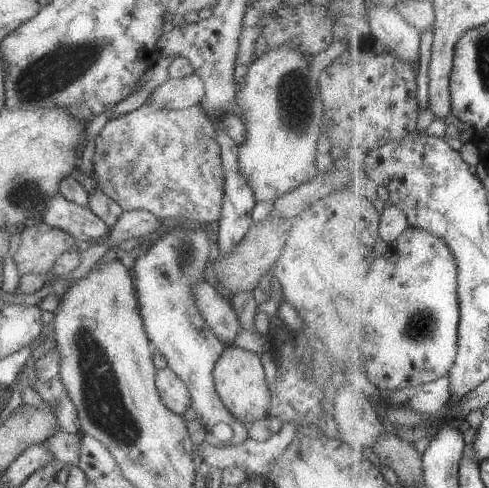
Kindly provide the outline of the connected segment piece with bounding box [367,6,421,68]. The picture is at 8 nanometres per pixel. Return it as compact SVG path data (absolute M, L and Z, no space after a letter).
M377 6L371 8L367 15L375 40L383 42L385 47L399 56L399 60L409 62L416 68L421 58L419 30L411 26L397 8Z

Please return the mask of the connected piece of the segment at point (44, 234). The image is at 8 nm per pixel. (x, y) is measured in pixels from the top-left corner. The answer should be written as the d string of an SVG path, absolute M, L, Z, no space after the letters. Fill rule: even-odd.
M41 220L19 229L21 244L12 255L19 276L23 274L45 275L55 260L72 249L74 239L57 228L49 227Z

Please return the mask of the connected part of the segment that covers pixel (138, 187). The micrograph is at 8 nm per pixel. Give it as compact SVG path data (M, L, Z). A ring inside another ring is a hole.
M144 102L137 109L109 119L94 136L93 177L96 186L105 196L116 202L122 211L144 210L158 220L173 223L205 226L220 218L220 208L224 195L223 164L221 164L219 144L215 138L216 127L213 120L205 116L200 103L183 109L157 110Z

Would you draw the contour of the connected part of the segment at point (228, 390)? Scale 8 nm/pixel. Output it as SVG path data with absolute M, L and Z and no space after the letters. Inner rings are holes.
M227 346L212 369L215 391L225 409L247 427L267 416L270 390L265 382L260 356L238 347Z

